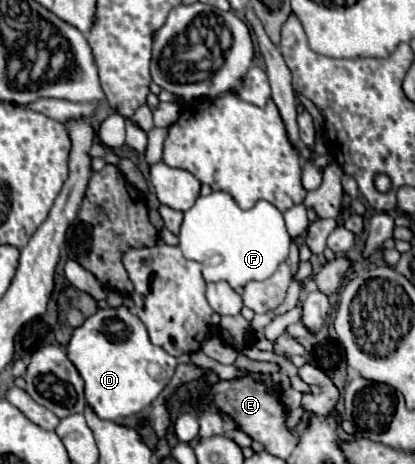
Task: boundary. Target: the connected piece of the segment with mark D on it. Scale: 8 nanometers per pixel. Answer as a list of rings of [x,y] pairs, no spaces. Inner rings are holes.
[[[125,305],[97,309],[93,317],[73,329],[67,355],[85,381],[85,399],[101,419],[119,421],[147,409],[171,381],[177,359],[151,345],[145,325]],[[157,365],[157,371],[149,371]]]

